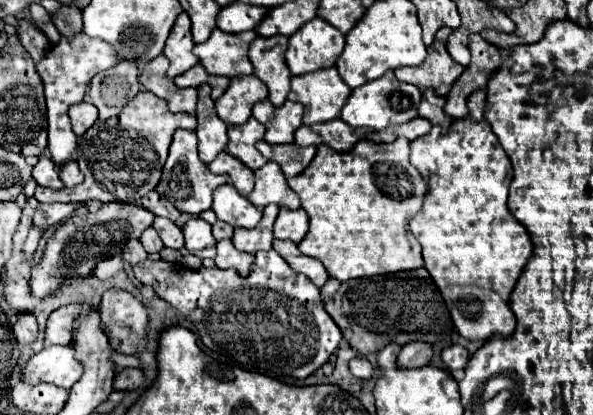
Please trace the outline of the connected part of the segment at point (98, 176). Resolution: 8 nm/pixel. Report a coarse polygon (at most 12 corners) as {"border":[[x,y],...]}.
{"border":[[154,93],[78,143],[84,183],[40,203],[136,203],[162,175],[176,129],[196,129]]}

